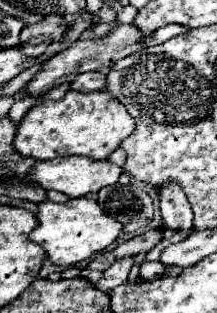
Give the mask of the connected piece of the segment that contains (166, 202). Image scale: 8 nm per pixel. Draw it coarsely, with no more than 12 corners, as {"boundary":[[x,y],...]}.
{"boundary":[[181,187],[159,189],[161,223],[191,233],[193,211]]}

